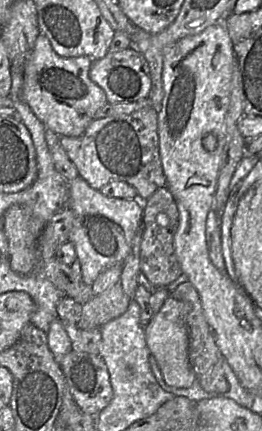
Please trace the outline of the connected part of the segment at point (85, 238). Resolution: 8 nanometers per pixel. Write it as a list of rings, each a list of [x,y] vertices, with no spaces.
[[[80,176],[68,182],[68,191],[65,208],[72,214],[68,241],[75,247],[83,281],[91,285],[105,269],[124,261],[134,237],[141,230],[143,204],[136,200],[107,197]]]

